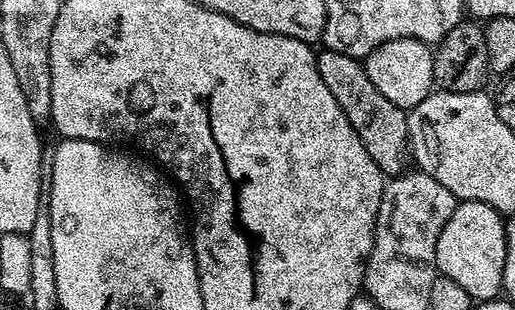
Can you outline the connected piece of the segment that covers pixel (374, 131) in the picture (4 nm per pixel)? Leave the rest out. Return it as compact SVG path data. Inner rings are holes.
M322 48L317 53L317 70L327 91L335 95L335 103L343 107L343 115L347 115L359 139L363 139L363 147L367 147L367 155L371 155L371 159L379 163L413 161L413 152L409 146L409 119L406 110L391 103L391 99L387 99L377 90L375 83L367 79L365 66L358 58Z

